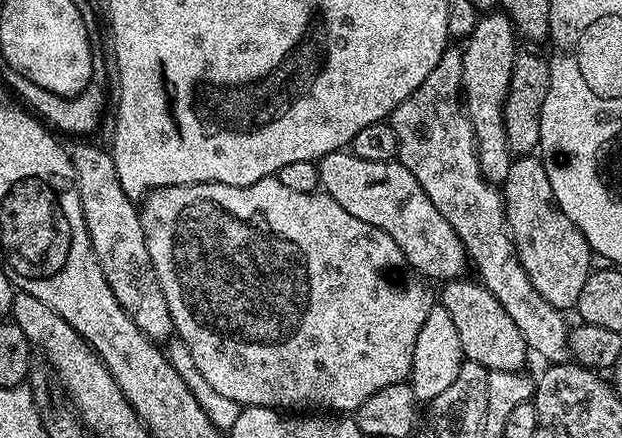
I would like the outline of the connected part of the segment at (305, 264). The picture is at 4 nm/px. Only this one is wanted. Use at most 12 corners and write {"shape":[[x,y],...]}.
{"shape":[[276,176],[159,186],[176,337],[238,407],[355,412],[435,305]]}

